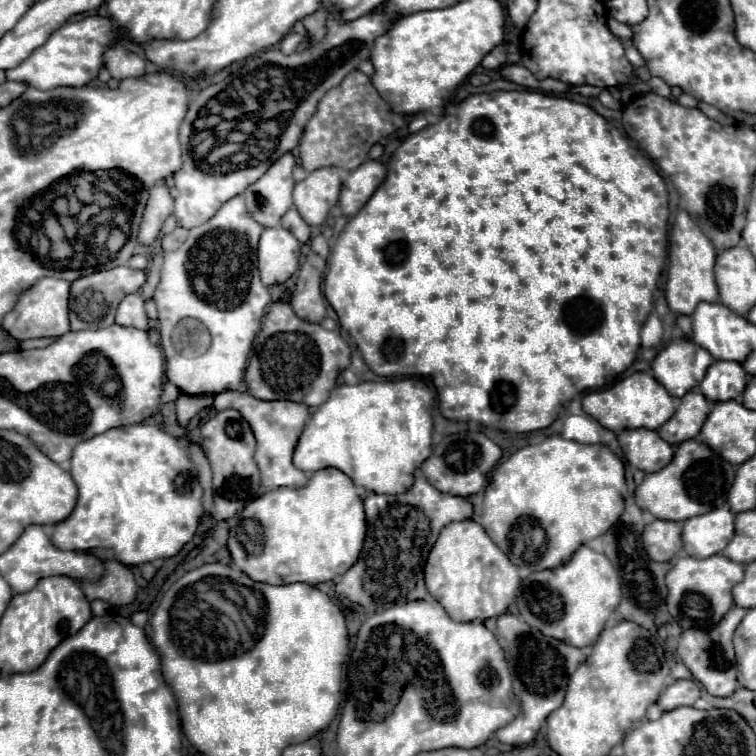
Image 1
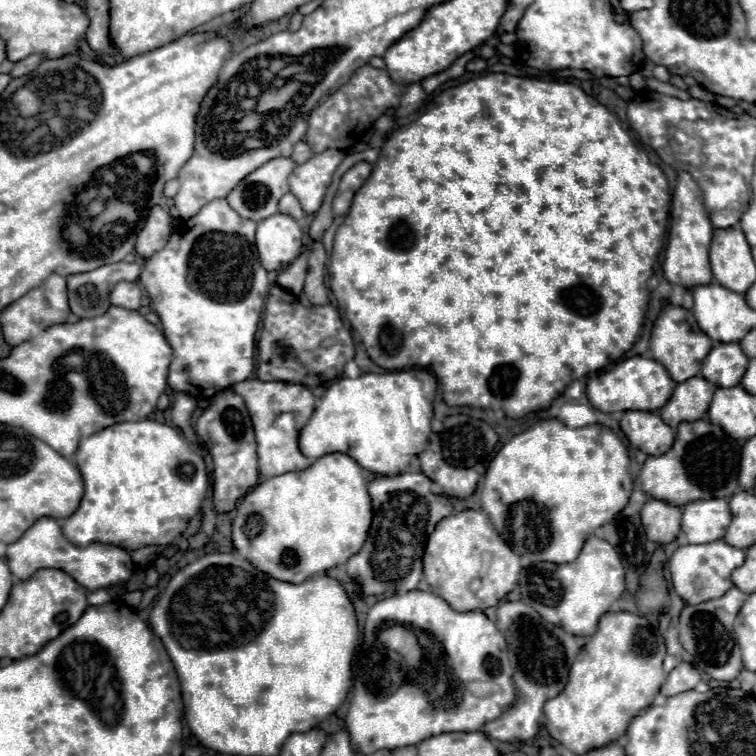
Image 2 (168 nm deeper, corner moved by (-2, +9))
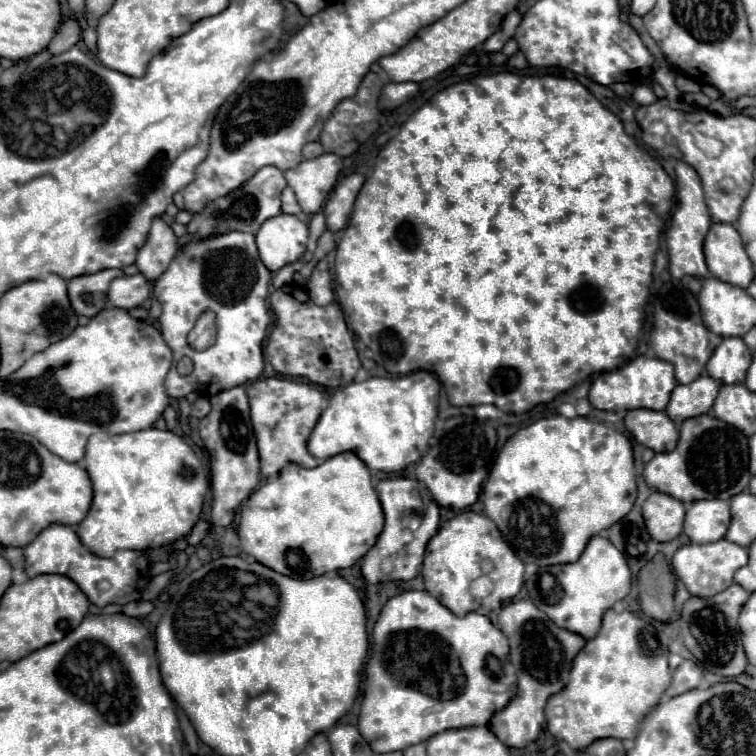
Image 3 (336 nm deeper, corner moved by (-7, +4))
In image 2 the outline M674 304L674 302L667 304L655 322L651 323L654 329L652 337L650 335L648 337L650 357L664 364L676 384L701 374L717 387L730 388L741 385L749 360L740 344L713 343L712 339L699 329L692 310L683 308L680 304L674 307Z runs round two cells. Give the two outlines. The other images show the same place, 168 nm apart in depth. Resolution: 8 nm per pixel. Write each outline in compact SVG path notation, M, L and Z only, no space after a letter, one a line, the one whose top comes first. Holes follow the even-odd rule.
M674 302L667 304L655 322L651 323L654 329L652 329L652 337L650 335L648 337L648 353L655 361L664 364L672 380L677 384L701 374L701 364L712 350L714 343L704 331L699 329L692 310L683 308L680 304L674 307L674 304Z
M714 343L701 364L701 375L717 387L736 387L741 385L748 363L739 343Z

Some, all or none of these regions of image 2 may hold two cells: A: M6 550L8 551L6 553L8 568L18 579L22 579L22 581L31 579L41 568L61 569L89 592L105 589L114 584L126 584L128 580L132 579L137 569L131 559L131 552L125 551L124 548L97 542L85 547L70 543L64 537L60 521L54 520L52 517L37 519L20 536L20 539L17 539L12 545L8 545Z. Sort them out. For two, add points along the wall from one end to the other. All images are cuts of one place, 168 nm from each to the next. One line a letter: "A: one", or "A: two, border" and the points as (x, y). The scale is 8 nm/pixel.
A: one

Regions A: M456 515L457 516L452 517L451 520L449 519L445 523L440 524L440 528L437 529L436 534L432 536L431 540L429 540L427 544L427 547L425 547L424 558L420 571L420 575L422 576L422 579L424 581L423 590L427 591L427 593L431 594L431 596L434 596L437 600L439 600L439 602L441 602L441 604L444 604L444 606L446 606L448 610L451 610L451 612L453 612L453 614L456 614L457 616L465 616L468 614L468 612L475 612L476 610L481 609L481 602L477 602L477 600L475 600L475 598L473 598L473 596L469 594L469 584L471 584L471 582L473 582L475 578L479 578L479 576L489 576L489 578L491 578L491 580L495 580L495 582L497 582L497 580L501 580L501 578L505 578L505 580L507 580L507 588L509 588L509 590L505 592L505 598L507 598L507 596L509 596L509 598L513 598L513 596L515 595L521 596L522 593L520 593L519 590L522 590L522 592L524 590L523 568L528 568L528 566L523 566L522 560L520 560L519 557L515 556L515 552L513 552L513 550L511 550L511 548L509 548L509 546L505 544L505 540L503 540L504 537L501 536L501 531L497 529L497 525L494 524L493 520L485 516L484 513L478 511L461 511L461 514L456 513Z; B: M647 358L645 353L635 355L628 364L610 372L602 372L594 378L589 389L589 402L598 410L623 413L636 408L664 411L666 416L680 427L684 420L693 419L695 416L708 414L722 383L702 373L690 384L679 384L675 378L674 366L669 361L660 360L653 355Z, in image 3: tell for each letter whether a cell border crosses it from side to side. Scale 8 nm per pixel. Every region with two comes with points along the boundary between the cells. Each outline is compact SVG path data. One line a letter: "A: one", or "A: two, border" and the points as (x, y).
A: one
B: two, border (677, 383), (670, 392), (664, 411)

